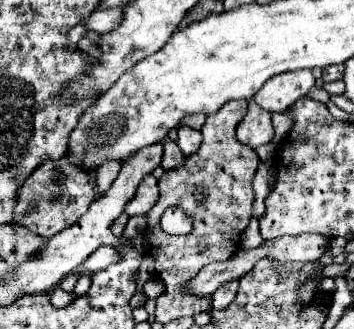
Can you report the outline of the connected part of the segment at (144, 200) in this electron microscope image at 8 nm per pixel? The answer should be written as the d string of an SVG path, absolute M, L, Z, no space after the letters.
M146 176L142 182L140 182L140 186L138 186L138 190L136 190L136 194L134 194L134 198L126 204L126 208L124 208L124 212L132 218L132 216L142 216L142 214L146 214L152 206L154 206L154 202L158 200L158 180L154 178L154 176Z

